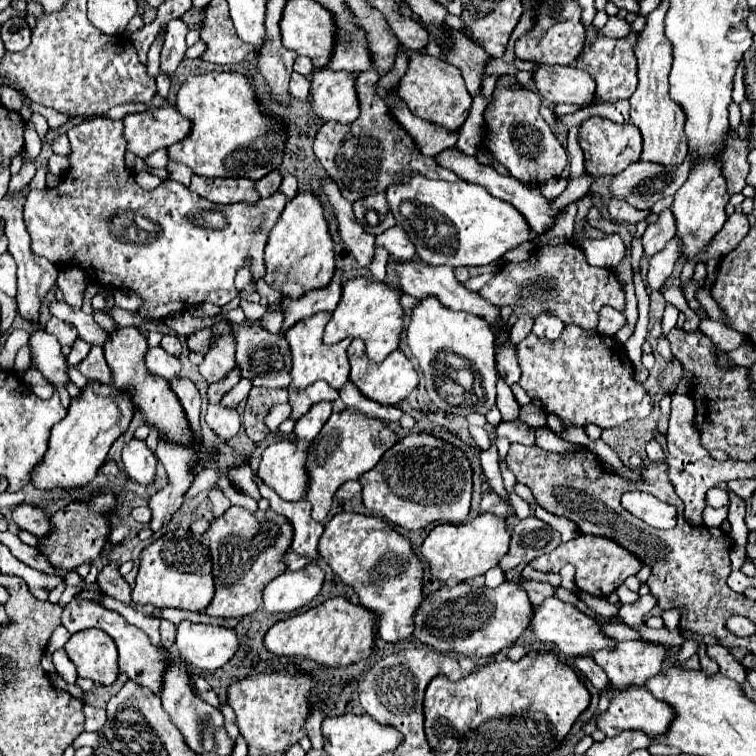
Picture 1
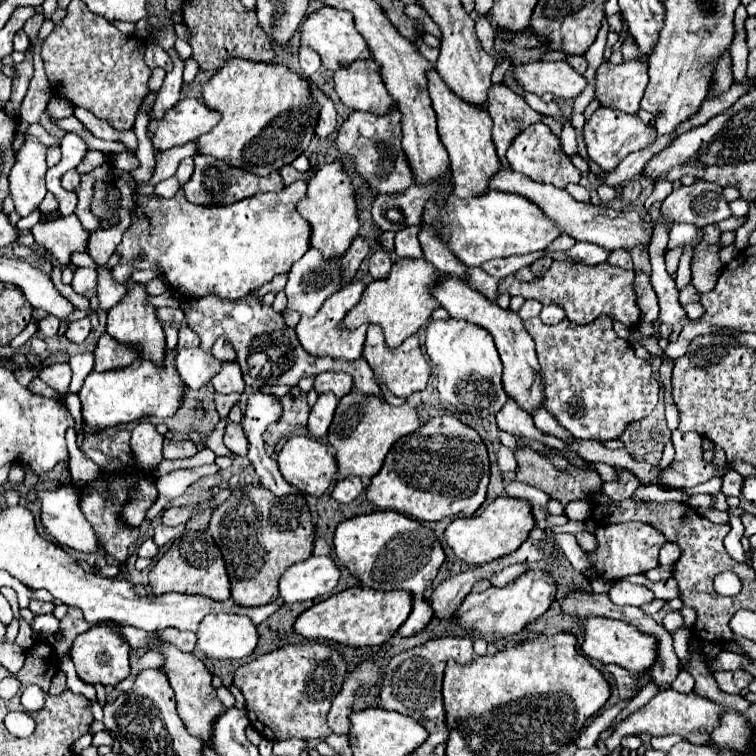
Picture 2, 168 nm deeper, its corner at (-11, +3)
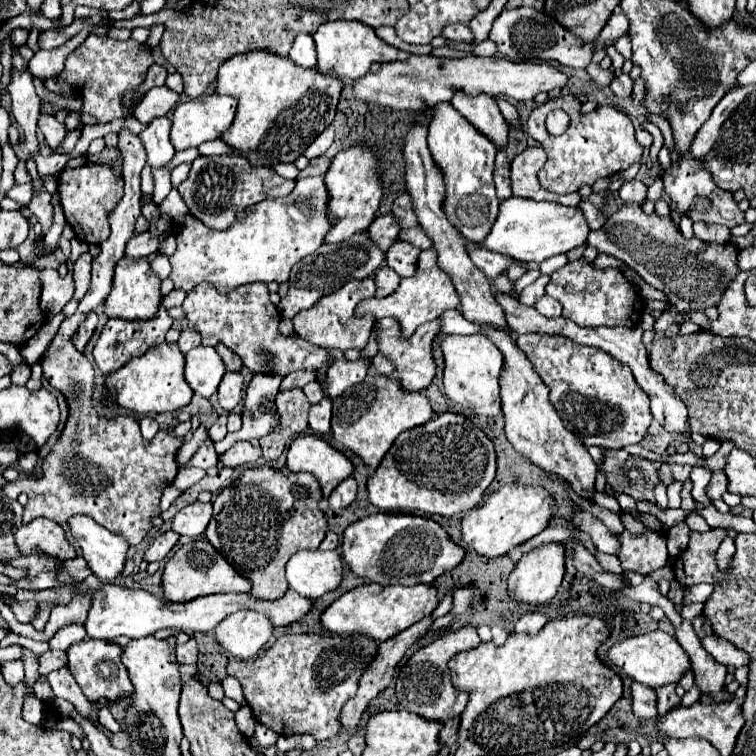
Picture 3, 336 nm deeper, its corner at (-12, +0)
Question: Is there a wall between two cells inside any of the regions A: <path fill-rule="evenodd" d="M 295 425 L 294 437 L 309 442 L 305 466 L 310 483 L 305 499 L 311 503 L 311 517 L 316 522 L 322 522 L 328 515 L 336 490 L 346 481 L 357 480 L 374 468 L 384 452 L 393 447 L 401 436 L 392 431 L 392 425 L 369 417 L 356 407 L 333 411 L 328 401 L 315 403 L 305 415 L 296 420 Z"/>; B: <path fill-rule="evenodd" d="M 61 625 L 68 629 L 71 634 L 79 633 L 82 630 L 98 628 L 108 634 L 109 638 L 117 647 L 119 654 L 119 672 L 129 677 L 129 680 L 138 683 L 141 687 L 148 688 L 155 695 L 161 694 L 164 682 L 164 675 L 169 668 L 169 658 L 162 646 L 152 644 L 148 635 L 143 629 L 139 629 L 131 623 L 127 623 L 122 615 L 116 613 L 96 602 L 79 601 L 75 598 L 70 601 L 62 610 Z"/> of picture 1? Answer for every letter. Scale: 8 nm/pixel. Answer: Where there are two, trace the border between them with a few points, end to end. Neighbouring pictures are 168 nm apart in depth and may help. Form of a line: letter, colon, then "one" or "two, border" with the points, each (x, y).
A: two, border (332, 410), (320, 430), (309, 443)
B: one

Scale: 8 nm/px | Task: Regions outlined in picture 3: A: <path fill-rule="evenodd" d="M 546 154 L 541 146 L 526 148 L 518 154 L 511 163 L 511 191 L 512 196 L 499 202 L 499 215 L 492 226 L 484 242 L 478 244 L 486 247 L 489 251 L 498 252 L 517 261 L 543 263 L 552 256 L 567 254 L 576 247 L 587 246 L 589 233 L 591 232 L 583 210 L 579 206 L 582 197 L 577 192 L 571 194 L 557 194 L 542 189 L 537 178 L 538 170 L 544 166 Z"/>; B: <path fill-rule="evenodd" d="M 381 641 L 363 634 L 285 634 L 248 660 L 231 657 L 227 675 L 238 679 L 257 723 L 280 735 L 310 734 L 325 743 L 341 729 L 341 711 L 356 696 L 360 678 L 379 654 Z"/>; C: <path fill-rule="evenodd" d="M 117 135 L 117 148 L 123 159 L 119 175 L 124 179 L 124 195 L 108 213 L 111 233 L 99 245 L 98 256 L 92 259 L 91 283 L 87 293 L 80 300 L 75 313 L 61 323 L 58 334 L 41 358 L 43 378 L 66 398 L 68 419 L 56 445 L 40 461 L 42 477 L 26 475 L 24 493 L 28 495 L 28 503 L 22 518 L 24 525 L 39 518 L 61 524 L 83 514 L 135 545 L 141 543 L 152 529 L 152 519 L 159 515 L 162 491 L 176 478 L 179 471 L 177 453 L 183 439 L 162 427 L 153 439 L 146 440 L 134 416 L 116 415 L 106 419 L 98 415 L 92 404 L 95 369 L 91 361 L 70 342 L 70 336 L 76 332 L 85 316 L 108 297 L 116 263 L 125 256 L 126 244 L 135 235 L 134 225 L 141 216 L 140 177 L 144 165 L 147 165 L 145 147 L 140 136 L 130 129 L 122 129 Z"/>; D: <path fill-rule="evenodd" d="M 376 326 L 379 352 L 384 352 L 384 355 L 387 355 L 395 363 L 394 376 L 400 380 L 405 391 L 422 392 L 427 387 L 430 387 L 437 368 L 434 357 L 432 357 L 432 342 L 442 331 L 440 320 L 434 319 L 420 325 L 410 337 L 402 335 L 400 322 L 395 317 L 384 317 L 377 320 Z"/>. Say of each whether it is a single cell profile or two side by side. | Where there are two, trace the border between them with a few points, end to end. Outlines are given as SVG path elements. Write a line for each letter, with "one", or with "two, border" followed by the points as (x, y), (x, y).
A: two, border (512, 196), (533, 200), (550, 200), (578, 206)
B: one
C: one
D: one

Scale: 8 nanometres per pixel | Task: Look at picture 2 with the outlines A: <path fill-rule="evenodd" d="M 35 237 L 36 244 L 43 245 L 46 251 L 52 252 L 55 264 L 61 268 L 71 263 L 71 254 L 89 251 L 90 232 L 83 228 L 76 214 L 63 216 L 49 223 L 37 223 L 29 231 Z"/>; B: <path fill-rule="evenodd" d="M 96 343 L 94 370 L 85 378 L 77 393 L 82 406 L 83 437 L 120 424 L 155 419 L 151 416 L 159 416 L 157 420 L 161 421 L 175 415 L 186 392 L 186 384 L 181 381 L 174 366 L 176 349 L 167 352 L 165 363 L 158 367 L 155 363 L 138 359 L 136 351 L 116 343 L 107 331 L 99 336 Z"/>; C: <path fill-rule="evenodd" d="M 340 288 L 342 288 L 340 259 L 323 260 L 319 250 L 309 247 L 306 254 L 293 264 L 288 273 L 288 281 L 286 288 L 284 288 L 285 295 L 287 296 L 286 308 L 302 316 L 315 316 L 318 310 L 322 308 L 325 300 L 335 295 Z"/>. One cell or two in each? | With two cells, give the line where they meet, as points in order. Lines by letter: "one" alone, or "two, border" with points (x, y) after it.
A: one
B: two, border (136, 357), (125, 368), (106, 371), (96, 371), (94, 368)
C: one

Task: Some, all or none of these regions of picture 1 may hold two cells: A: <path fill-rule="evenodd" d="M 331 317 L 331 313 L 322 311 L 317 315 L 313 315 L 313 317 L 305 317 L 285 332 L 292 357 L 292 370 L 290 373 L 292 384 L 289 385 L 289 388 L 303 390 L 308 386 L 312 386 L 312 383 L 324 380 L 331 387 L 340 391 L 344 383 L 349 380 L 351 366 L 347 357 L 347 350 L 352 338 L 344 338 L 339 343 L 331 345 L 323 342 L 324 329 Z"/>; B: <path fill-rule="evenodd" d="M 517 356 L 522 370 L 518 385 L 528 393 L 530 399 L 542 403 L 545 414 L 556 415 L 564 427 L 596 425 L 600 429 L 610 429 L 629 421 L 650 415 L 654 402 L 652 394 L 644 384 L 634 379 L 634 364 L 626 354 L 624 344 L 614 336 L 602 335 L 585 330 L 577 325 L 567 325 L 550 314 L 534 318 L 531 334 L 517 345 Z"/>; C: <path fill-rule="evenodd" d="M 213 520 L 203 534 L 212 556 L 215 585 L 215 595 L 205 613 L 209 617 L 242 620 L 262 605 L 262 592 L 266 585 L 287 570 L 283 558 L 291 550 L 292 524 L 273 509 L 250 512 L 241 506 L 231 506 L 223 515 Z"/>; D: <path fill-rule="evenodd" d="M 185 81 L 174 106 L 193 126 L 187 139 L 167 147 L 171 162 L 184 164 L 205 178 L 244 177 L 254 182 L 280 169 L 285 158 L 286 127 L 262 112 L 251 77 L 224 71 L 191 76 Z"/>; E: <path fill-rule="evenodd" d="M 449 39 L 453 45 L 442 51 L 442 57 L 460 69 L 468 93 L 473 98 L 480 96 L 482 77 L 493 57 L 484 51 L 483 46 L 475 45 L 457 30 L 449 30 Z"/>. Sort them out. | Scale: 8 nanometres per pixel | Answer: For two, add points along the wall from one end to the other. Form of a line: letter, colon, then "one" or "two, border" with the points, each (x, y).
A: one
B: two, border (565, 326), (558, 337), (552, 340), (540, 337), (533, 332), (531, 333)
C: one
D: one
E: one

